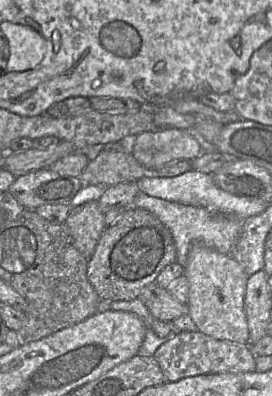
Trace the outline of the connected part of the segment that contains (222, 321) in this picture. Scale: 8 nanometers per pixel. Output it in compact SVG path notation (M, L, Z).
M196 243L188 253L184 274L189 283L187 314L198 327L198 331L217 340L248 344L245 292L249 276L241 264L231 255Z

